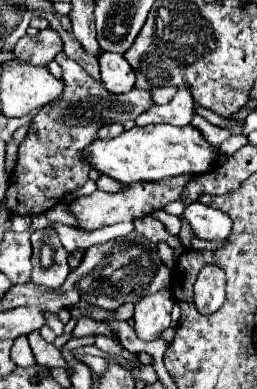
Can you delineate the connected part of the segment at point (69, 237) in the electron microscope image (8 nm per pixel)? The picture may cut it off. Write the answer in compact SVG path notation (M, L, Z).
M121 222L121 224L105 226L105 228L93 230L93 232L85 232L81 228L71 228L71 226L63 226L63 224L55 224L55 230L57 230L59 240L65 246L65 250L73 252L75 248L91 248L93 244L107 242L111 238L123 238L125 234L133 232L133 224L131 222Z

